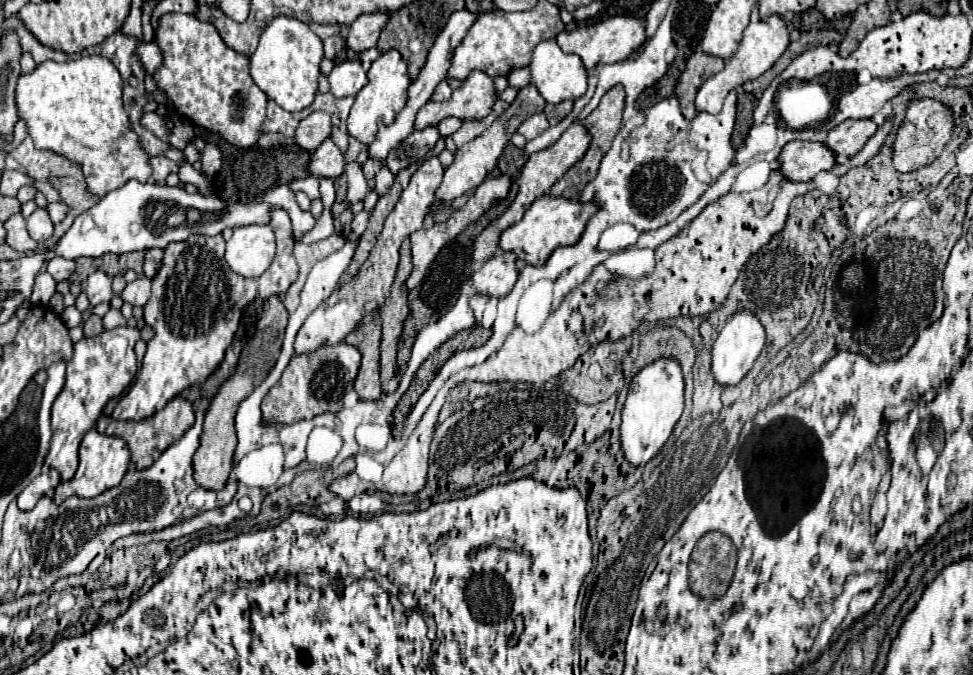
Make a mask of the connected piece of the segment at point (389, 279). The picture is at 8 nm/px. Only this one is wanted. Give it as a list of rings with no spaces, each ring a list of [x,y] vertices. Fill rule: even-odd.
[[[437,157],[427,159],[411,177],[409,187],[401,193],[401,199],[397,201],[395,209],[389,213],[389,217],[385,219],[385,227],[381,231],[381,235],[377,237],[375,247],[371,249],[367,261],[361,265],[359,273],[351,279],[351,283],[345,283],[343,287],[339,287],[337,291],[333,291],[329,295],[329,299],[325,299],[309,317],[307,321],[301,325],[297,337],[295,337],[295,355],[303,355],[303,353],[313,353],[315,349],[323,347],[323,345],[335,345],[341,343],[345,339],[347,333],[351,333],[351,329],[361,321],[361,317],[373,309],[379,309],[383,305],[383,301],[387,299],[389,287],[393,283],[395,277],[395,269],[399,263],[399,247],[403,243],[405,237],[409,237],[413,231],[417,231],[423,221],[425,221],[425,213],[429,203],[433,201],[433,193],[439,187],[439,181],[443,177],[443,165]]]

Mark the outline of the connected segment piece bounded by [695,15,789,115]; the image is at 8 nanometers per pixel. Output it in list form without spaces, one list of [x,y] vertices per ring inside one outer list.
[[[771,15],[769,19],[765,21],[757,21],[757,23],[749,23],[749,27],[745,29],[743,33],[743,39],[739,43],[739,49],[737,53],[725,61],[725,67],[723,71],[711,75],[703,85],[701,89],[697,91],[697,97],[695,97],[695,109],[701,113],[719,113],[721,111],[721,105],[723,105],[723,99],[727,97],[729,91],[733,91],[735,87],[743,85],[745,81],[751,81],[751,79],[757,79],[759,75],[763,75],[767,69],[773,67],[773,63],[783,55],[783,51],[787,49],[789,45],[789,31],[785,27],[785,21],[779,17],[779,15]]]

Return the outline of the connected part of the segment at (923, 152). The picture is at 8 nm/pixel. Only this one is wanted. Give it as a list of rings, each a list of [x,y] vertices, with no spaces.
[[[911,99],[905,109],[905,117],[901,127],[897,129],[893,141],[893,167],[899,173],[917,171],[925,165],[931,165],[943,151],[943,147],[951,141],[955,129],[955,121],[951,109],[937,99]]]

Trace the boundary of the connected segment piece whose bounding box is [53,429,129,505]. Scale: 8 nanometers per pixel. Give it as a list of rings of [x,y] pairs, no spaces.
[[[91,429],[91,431],[85,433],[85,437],[81,441],[81,447],[79,447],[79,469],[77,469],[75,477],[69,479],[69,481],[65,481],[65,483],[59,483],[55,487],[53,501],[57,505],[61,505],[71,495],[87,497],[87,499],[97,497],[103,491],[119,485],[119,481],[123,479],[127,467],[129,467],[129,449],[127,449],[127,443],[123,439],[119,439],[119,437],[101,435],[95,429]]]

